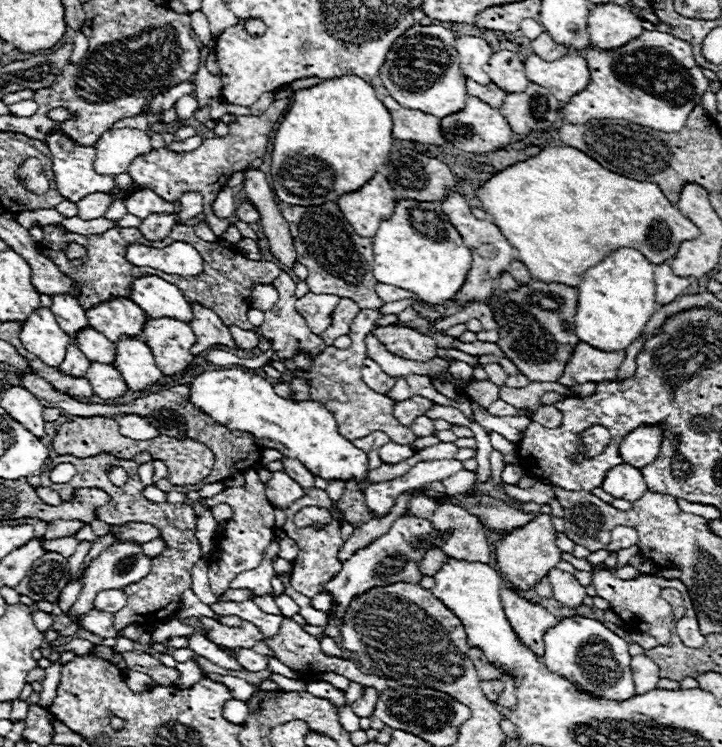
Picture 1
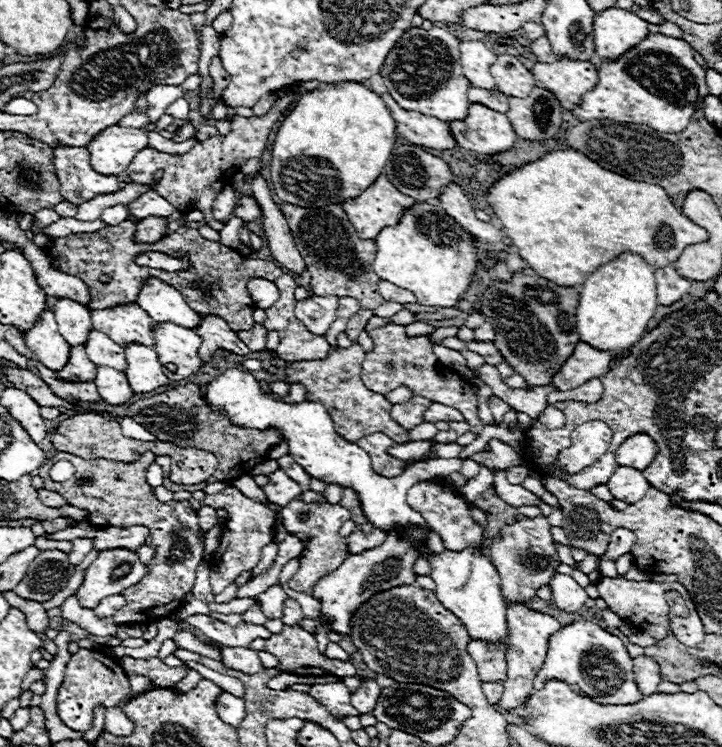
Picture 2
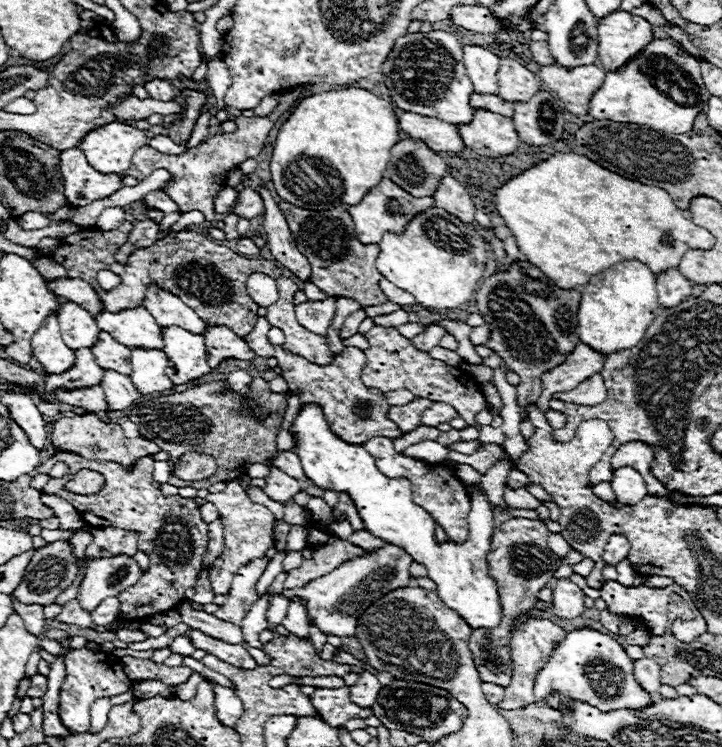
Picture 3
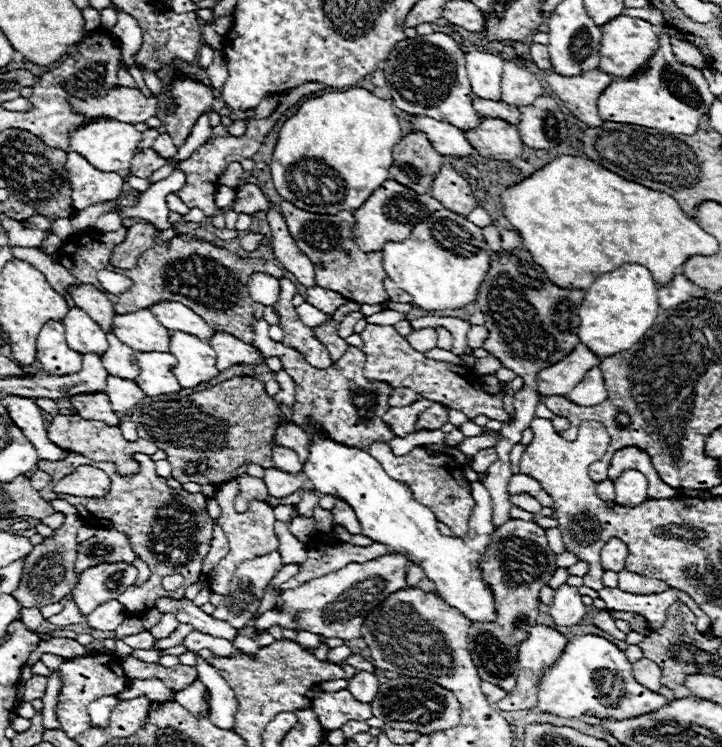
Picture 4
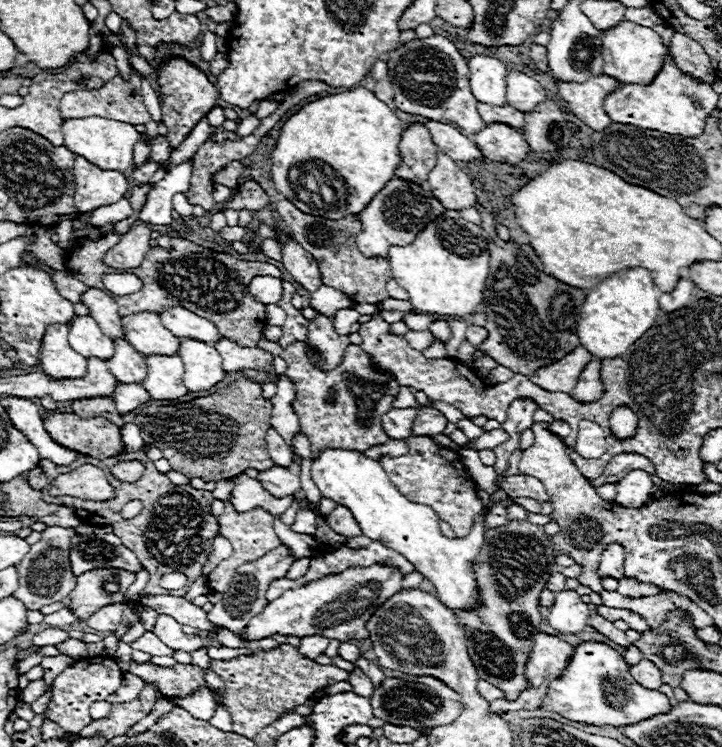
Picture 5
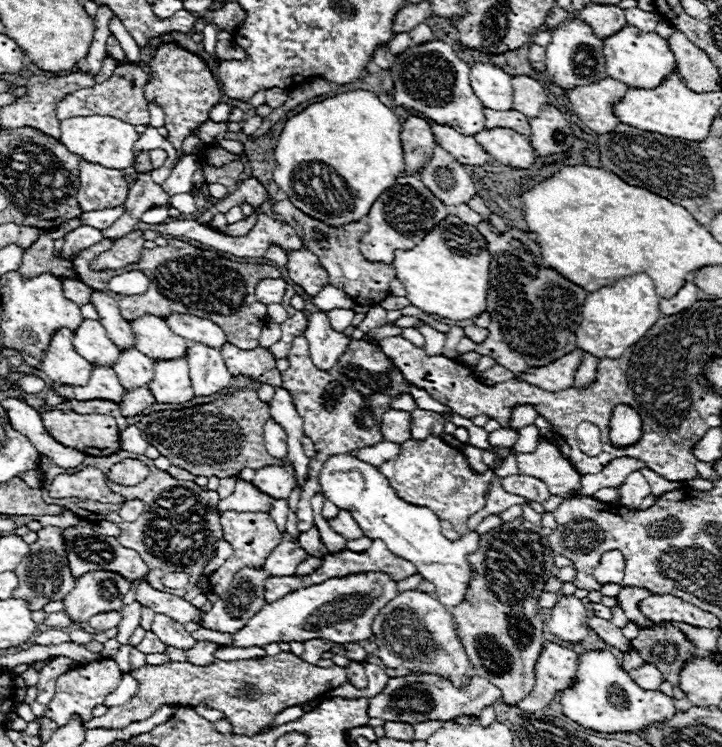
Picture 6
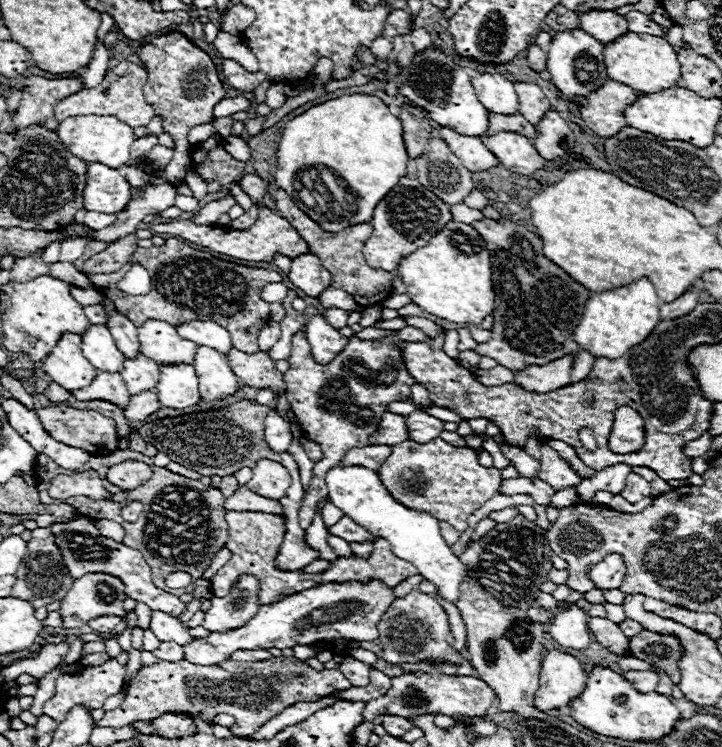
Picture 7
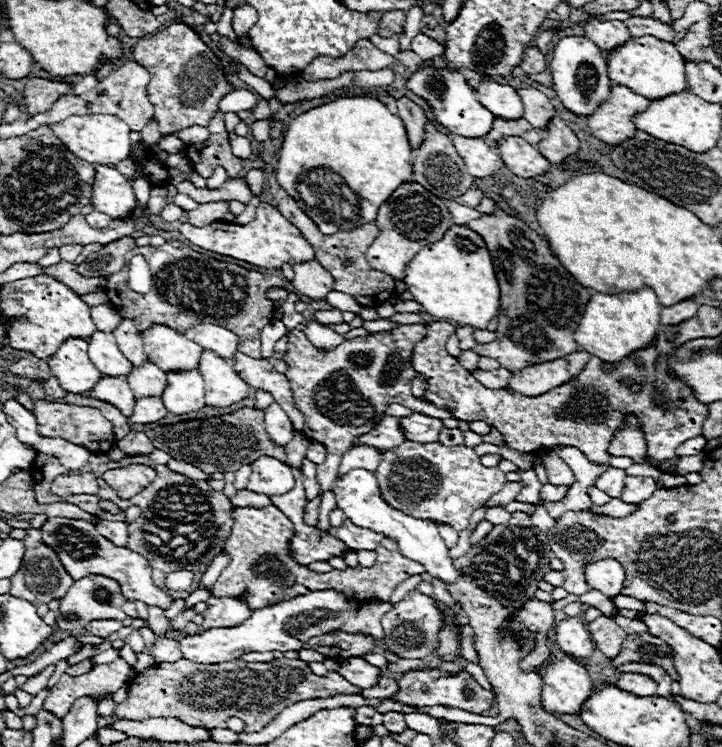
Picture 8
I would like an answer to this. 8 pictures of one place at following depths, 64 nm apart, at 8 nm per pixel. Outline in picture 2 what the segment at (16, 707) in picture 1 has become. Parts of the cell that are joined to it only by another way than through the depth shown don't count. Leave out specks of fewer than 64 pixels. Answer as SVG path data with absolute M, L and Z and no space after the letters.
M18 708L8 720L10 720L14 730L22 730L30 722L30 710L28 708Z

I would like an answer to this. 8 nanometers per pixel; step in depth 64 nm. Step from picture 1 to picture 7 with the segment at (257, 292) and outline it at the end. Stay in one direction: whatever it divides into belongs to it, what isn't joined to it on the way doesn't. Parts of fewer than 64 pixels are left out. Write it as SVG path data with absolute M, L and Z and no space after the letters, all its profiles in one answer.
M268 282L268 284L262 288L260 298L262 298L264 302L280 302L280 304L282 304L286 292L288 292L288 288L286 288L284 282Z

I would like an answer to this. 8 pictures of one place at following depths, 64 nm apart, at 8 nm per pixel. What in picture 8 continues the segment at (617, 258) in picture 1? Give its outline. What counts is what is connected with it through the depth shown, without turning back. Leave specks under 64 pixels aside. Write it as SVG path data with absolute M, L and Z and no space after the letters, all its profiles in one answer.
M642 286L636 292L620 294L594 292L576 328L574 340L582 350L590 352L592 356L604 362L620 362L622 358L626 358L626 354L632 354L634 350L640 350L642 346L654 342L654 334L660 326L660 310L662 304L658 302L658 296L650 286Z

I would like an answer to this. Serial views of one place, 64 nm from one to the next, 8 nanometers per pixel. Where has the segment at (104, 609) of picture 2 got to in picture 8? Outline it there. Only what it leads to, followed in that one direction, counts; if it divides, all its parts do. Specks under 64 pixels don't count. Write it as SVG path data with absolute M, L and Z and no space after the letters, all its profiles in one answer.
M94 620L94 622L90 622L90 632L94 636L106 636L106 634L116 632L120 628L122 628L122 622L118 622L118 620Z

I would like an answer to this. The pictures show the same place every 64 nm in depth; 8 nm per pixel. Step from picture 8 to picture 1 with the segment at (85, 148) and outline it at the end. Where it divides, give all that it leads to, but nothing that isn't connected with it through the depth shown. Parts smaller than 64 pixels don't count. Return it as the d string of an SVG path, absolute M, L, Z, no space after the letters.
M122 128L104 132L94 148L94 170L98 174L122 174L134 162L134 158L148 154L152 150L152 144L146 132Z

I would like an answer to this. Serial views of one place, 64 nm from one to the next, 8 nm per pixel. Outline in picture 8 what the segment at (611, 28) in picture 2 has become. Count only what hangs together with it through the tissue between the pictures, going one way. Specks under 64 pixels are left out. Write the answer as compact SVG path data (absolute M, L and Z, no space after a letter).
M654 36L630 38L612 52L606 52L608 78L622 86L630 86L644 98L662 98L662 94L674 94L674 90L686 90L684 58L672 42L658 40Z

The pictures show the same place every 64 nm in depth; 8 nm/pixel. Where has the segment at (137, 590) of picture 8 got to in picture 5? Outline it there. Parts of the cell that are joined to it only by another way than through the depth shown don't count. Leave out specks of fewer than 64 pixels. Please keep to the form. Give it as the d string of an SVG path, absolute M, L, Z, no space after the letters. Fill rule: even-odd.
M114 532L104 534L104 538L96 534L74 536L70 560L72 560L74 576L80 576L86 570L94 570L102 566L118 566L134 572L140 570L140 562L136 554L128 550ZM148 596L148 598L142 600L142 604L148 606L148 608L154 608L158 614L168 614L176 622L194 626L198 630L210 630L210 632L222 630L220 626L216 626L216 624L212 624L208 620L208 616L206 616L206 612L202 608L194 606L186 598L178 598L178 596Z

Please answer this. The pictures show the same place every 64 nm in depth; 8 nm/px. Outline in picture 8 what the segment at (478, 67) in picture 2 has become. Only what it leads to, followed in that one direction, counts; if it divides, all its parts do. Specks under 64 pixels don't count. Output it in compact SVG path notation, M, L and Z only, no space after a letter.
M484 78L476 90L478 102L482 102L494 116L504 120L522 118L522 102L518 92L510 84L500 84L496 80Z

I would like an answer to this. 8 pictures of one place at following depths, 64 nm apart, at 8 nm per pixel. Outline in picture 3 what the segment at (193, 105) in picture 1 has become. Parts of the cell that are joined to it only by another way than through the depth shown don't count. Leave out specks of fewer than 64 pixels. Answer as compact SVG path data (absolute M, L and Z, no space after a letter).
M130 96L124 104L114 108L114 114L118 120L126 120L126 118L136 118L136 120L146 120L150 114L182 114L184 112L184 104L174 100L174 102L158 102L152 98L146 100L138 100L136 96Z

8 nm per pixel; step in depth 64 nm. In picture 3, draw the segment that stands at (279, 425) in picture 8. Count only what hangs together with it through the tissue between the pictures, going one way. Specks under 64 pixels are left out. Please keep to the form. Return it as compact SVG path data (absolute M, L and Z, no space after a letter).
M290 450L290 452L278 452L276 458L272 460L276 468L280 470L286 470L286 474L290 474L292 478L298 478L298 480L304 480L304 470L302 470L302 464L298 460L298 456Z

